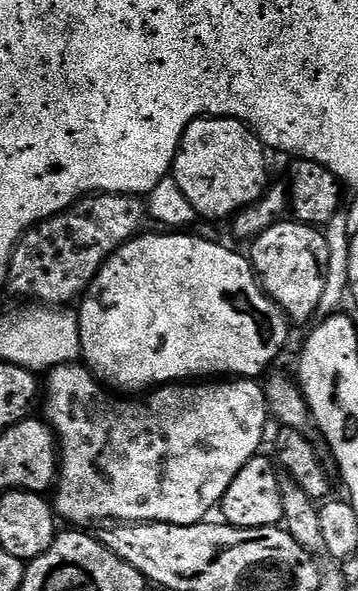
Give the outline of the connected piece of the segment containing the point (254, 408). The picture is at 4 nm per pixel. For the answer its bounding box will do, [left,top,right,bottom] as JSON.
[43,362,271,526]

